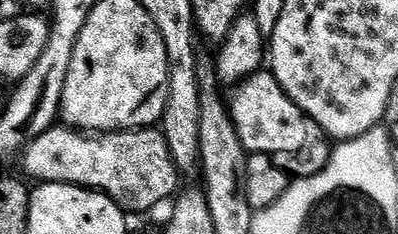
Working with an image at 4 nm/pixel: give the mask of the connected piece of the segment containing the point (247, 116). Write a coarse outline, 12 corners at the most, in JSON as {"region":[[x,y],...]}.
{"region":[[269,72],[238,83],[229,115],[248,155],[321,172],[327,134]]}

